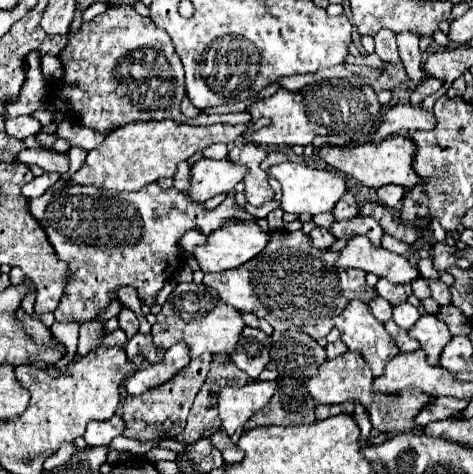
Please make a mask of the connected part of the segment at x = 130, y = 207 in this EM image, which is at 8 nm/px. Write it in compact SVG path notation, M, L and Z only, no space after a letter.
M156 183L142 187L140 191L120 193L120 195L104 195L102 191L96 191L96 187L80 187L74 185L74 197L64 189L48 189L44 195L28 199L28 211L30 215L40 223L44 229L50 245L54 247L56 255L68 263L68 279L64 287L64 295L54 311L56 321L80 321L86 323L100 315L110 299L114 299L112 291L120 285L130 285L138 291L138 297L146 305L156 303L156 293L162 289L166 281L166 269L172 267L172 273L180 265L180 237L188 229L202 229L204 235L208 231L214 231L214 227L220 227L226 219L236 221L254 221L250 213L244 209L238 209L234 203L234 197L226 197L222 205L208 211L198 203L192 203L182 191L178 189L160 189Z

